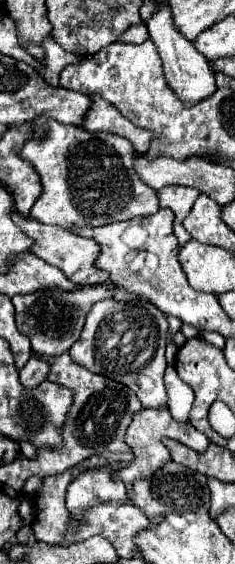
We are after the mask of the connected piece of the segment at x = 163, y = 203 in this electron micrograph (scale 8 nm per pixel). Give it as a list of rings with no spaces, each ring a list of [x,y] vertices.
[[[167,186],[167,188],[161,188],[157,192],[159,206],[173,210],[173,214],[175,215],[174,234],[181,246],[185,246],[187,240],[191,240],[191,234],[181,226],[181,222],[191,212],[191,208],[193,208],[195,200],[199,198],[199,194],[201,194],[199,190],[195,190],[195,188],[183,188],[183,186]]]

